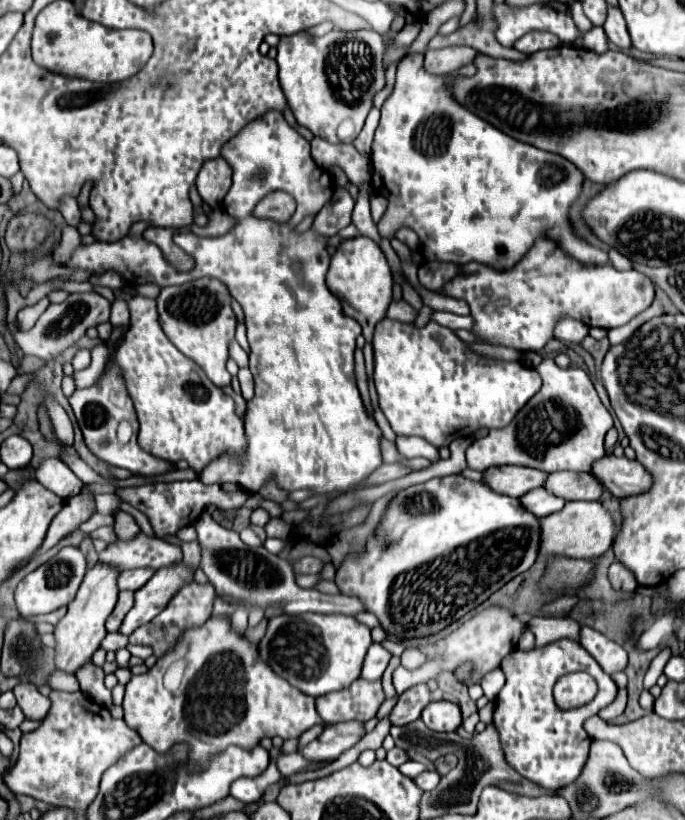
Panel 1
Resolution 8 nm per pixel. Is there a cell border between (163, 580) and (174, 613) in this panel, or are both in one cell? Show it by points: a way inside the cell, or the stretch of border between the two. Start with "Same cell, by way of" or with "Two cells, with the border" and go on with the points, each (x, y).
Two cells, with the border (129, 636), (138, 627), (149, 623), (156, 615), (159, 615), (166, 608), (170, 599), (187, 582), (193, 580)

